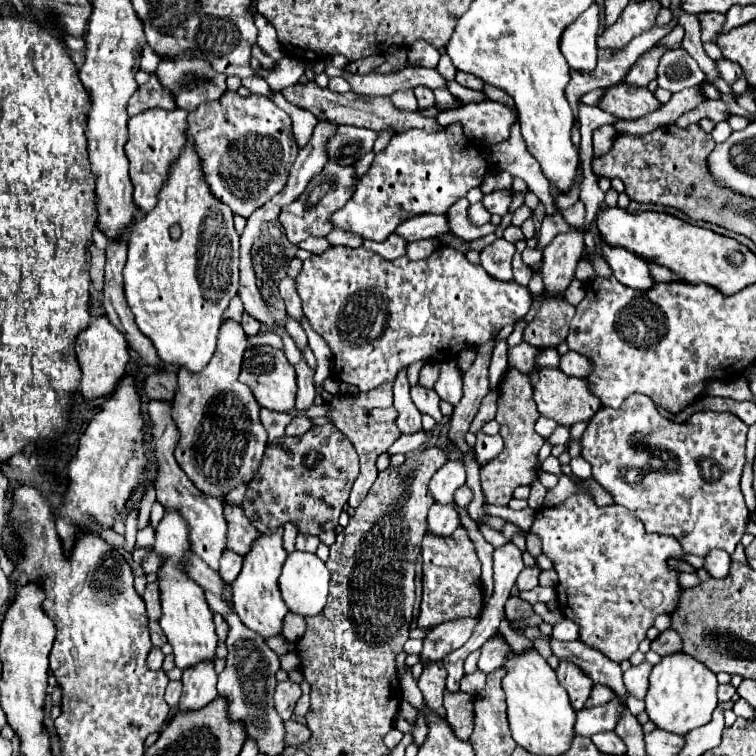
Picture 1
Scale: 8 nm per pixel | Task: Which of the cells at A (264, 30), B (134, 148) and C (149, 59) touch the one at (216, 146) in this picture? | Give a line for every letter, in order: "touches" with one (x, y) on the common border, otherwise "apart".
A: apart
B: touches (187, 126)
C: apart

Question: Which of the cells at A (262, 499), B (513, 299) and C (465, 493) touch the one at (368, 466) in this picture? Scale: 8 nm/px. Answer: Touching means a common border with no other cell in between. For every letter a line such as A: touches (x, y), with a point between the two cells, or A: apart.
A: touches (355, 451)
B: touches (375, 387)
C: apart

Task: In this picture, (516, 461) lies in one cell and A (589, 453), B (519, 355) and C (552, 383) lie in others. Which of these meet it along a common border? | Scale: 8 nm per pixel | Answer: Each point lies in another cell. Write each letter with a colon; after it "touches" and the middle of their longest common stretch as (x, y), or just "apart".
A: apart
B: touches (519, 371)
C: touches (533, 398)

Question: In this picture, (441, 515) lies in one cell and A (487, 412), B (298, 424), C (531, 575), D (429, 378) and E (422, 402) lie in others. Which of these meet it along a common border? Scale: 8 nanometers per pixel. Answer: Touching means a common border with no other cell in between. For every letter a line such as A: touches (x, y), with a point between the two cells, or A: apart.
A: apart
B: apart
C: apart
D: apart
E: apart

